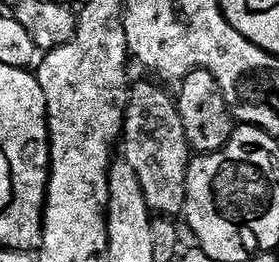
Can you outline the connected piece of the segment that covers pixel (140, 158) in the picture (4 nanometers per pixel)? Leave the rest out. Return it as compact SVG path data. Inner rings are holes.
M154 81L139 82L130 87L129 97L123 116L123 133L121 135L122 161L133 168L137 181L141 184L141 192L147 201L147 207L159 216L177 216L183 214L183 206L187 202L187 169L191 167L193 151L186 142L185 129L182 124L176 99L166 94Z

